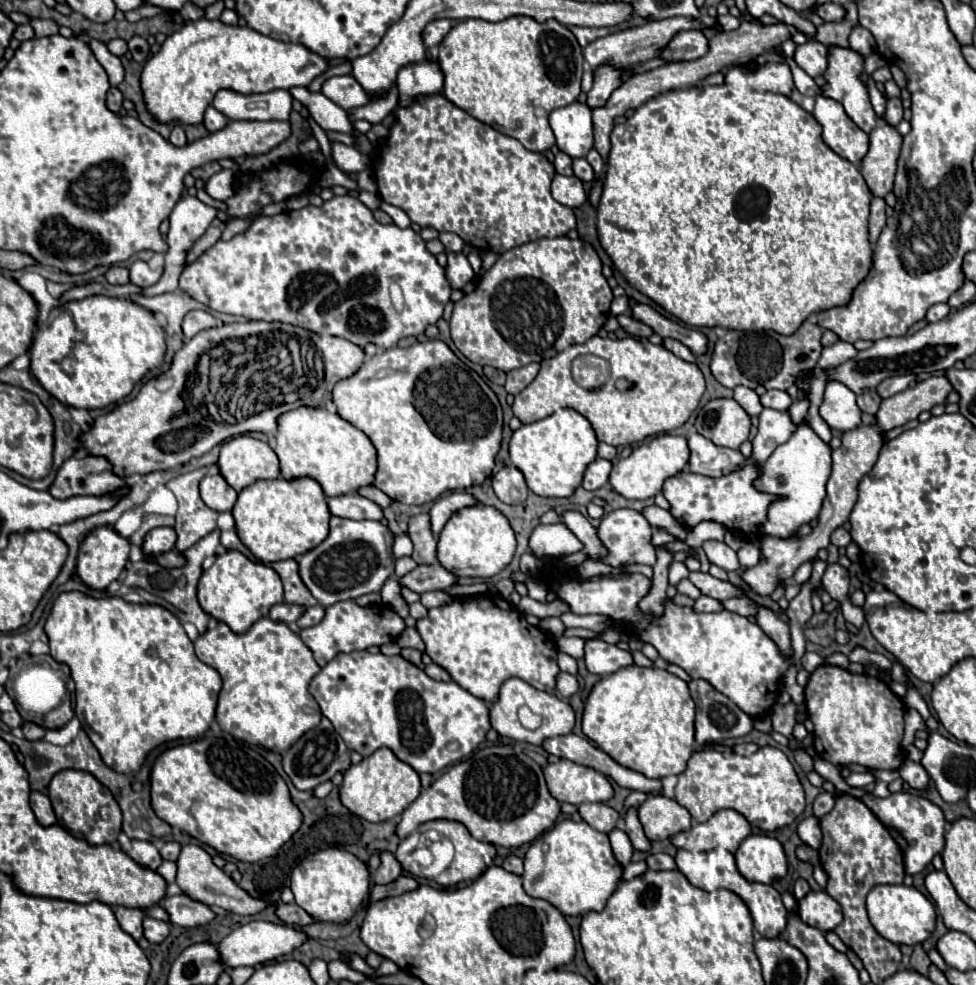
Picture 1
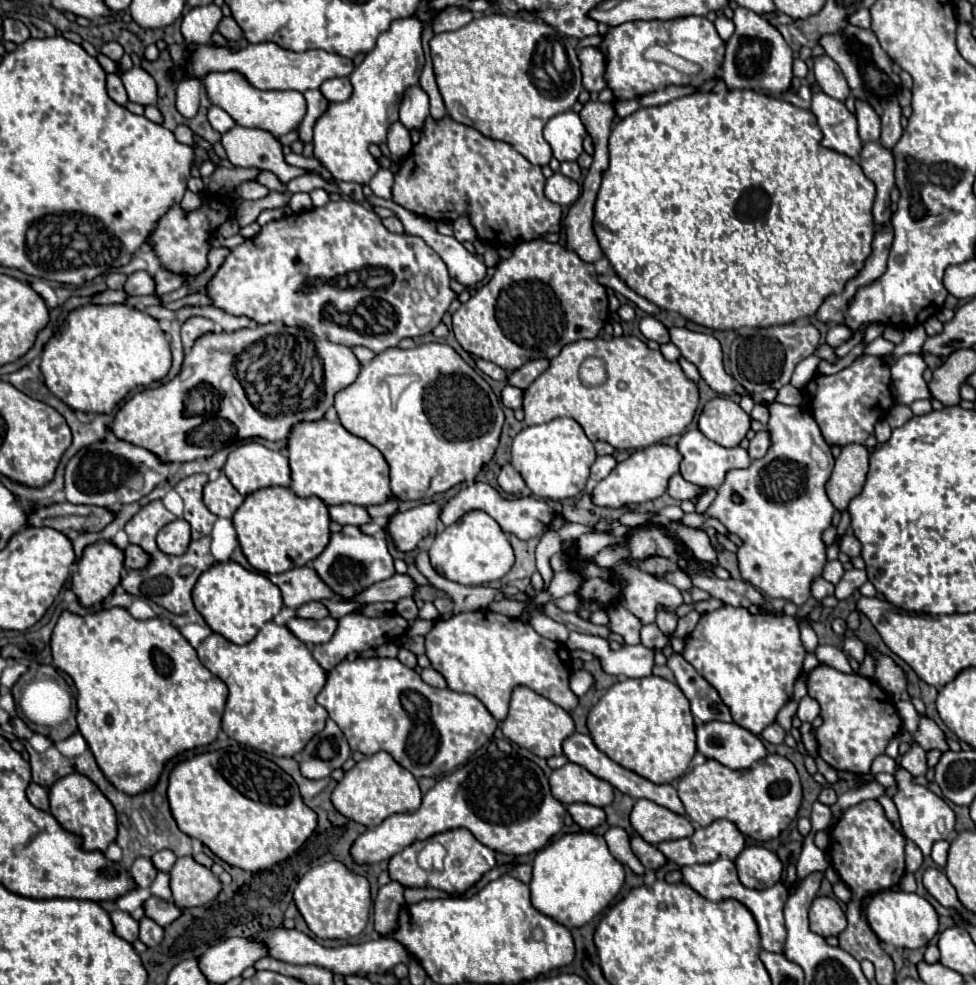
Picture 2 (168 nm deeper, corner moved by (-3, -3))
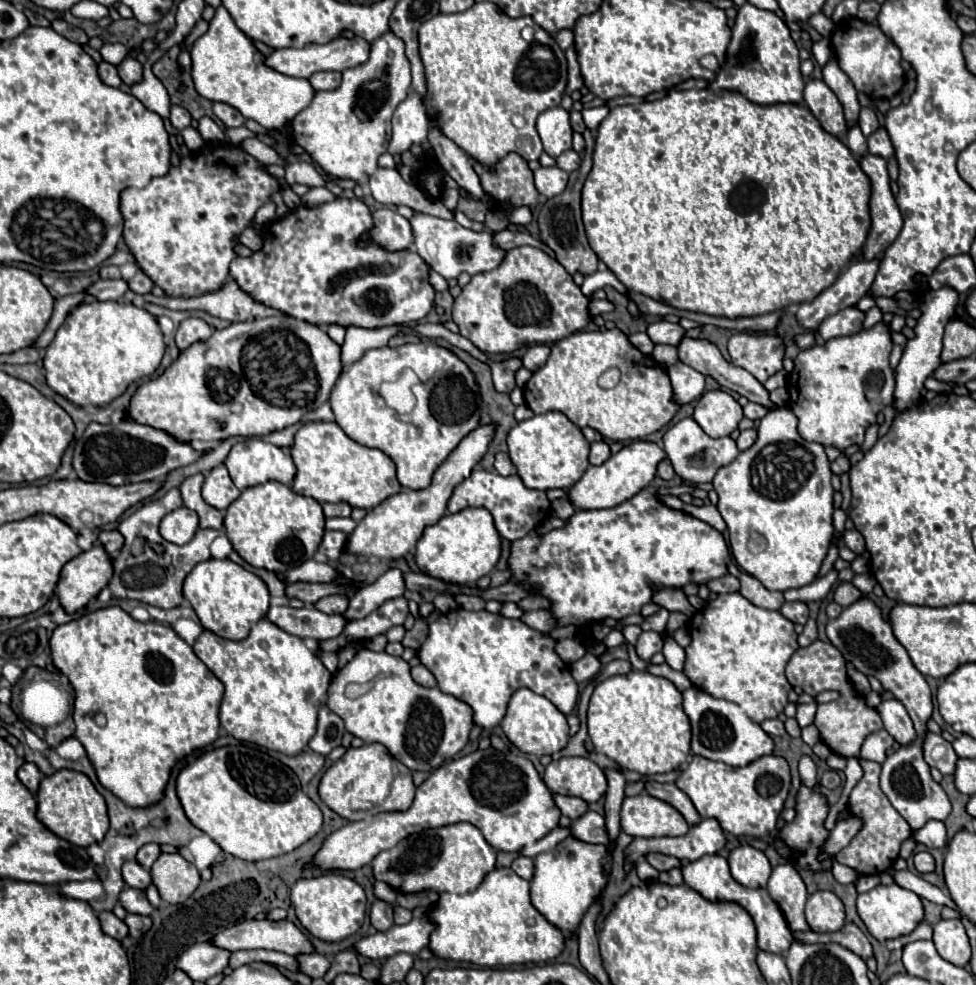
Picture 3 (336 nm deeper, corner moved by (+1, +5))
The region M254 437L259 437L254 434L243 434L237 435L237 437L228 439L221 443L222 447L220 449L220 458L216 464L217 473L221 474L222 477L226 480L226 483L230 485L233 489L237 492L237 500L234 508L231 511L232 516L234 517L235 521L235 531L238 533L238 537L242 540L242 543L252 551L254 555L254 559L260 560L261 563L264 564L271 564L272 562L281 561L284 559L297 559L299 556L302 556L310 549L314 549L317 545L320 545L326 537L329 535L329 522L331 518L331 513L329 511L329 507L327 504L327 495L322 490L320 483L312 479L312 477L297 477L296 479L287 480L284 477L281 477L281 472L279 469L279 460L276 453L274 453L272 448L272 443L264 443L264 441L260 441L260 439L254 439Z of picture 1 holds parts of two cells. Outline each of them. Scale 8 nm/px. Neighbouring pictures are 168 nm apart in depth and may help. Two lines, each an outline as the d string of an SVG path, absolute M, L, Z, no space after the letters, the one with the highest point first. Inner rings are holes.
M243 434L221 443L220 458L215 467L220 467L217 469L217 473L221 474L226 483L236 492L242 491L254 481L277 479L278 476L281 476L278 456L273 451L272 443L269 442L268 445L254 437L262 438L254 434Z
M278 476L277 479L254 481L237 492L231 514L238 537L252 551L254 559L264 564L297 559L320 545L329 535L331 513L327 495L312 477L287 480Z

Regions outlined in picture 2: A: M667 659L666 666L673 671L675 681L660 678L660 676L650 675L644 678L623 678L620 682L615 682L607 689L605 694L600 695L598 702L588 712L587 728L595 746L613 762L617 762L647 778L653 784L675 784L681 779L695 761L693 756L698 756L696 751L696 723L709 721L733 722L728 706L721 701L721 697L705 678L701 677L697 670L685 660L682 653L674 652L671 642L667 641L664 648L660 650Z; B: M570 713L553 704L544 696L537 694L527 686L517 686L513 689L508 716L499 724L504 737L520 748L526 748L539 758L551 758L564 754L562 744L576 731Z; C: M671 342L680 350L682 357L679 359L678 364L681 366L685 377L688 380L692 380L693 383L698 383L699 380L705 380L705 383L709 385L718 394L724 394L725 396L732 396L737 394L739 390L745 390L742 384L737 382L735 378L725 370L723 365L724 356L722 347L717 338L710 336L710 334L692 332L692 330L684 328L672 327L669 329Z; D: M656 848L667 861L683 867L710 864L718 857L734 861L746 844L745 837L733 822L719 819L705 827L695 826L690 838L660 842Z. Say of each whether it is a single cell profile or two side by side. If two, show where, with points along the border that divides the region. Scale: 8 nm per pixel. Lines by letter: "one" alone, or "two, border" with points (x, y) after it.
A: two, border (676, 683), (688, 701), (690, 712), (696, 722)
B: one
C: two, border (682, 357), (694, 365), (702, 378)
D: one

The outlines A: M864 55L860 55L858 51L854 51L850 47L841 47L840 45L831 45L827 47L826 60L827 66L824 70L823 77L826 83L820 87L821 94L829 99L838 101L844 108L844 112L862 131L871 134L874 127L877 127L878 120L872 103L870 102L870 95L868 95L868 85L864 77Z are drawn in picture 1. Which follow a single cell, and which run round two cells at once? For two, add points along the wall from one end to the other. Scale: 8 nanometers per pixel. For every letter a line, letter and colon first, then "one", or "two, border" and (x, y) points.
A: one

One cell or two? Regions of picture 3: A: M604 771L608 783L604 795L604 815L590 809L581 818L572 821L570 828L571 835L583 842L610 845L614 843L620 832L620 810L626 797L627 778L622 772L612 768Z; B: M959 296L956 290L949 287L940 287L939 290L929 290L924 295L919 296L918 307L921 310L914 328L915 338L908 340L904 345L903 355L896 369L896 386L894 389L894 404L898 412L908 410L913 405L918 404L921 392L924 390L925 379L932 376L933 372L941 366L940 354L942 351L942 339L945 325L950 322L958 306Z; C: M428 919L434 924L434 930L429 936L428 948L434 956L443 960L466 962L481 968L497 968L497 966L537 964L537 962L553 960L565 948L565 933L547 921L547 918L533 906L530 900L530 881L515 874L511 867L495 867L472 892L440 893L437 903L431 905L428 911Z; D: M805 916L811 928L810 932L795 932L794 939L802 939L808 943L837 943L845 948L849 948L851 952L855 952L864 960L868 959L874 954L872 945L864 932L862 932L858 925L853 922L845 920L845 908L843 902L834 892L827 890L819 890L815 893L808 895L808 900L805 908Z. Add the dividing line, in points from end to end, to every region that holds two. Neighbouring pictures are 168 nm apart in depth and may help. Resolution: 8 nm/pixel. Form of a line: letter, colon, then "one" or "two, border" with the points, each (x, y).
A: two, border (604, 815), (605, 827), (611, 843)
B: one
C: one
D: two, border (845, 920), (840, 928), (834, 931), (811, 931)

